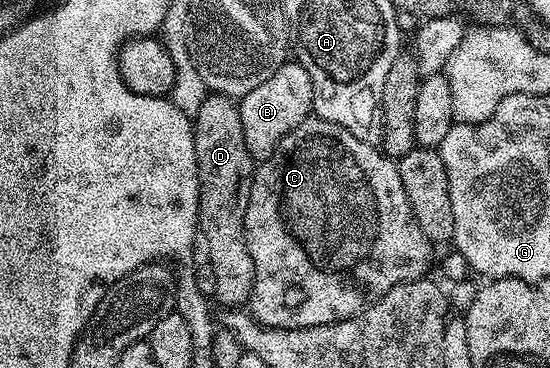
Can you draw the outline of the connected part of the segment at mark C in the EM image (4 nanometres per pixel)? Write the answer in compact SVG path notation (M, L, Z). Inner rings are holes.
M310 116L305 122L298 124L298 128L291 130L276 145L276 151L270 157L263 159L252 171L250 200L246 204L246 248L250 248L250 256L254 260L254 288L250 299L252 317L270 328L301 330L311 326L341 322L344 318L364 310L372 302L377 302L382 295L390 292L390 288L425 277L429 273L428 265L432 262L434 243L425 236L422 228L418 228L418 220L414 220L410 200L406 200L406 188L402 188L399 165L377 147L358 140L358 136L354 136L346 128L330 124L330 120Z

